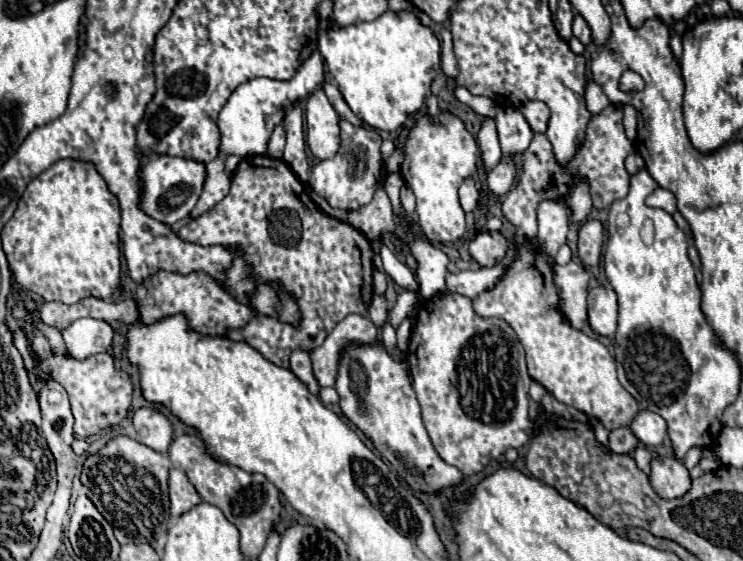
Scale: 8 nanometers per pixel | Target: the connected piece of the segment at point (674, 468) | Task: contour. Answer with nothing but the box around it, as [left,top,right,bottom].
[650,458,690,498]

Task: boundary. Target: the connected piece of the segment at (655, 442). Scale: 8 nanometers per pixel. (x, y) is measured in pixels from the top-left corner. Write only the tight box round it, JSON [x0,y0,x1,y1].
[630,410,668,448]

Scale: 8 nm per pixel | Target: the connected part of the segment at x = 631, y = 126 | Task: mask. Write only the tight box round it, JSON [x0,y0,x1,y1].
[624,106,636,140]

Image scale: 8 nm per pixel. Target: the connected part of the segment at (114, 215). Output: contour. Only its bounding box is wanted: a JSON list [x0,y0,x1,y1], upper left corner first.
[2,160,120,304]

